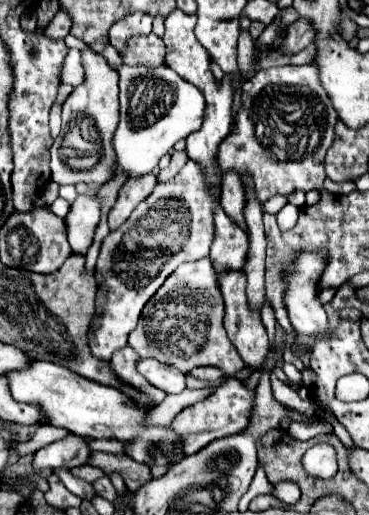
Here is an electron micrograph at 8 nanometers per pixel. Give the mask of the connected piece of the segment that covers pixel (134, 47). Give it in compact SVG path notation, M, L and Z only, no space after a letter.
M154 33L132 37L128 41L128 49L122 55L126 65L146 65L146 67L160 67L164 65L166 57L166 45L160 37Z

